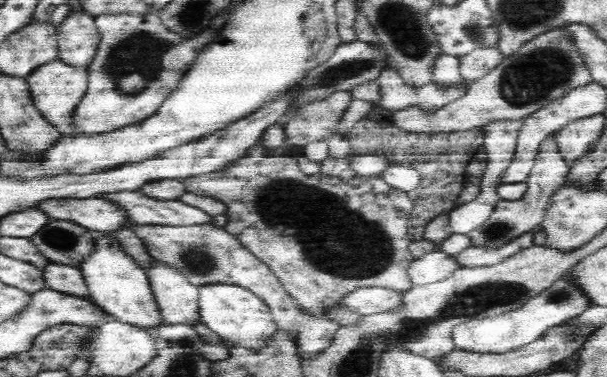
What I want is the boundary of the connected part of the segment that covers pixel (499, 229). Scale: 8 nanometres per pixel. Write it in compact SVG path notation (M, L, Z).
M558 131L547 135L547 138L544 138L540 144L538 158L536 158L532 174L528 176L528 189L524 198L514 202L506 200L500 202L489 220L468 232L470 245L488 249L502 248L512 241L540 229L544 218L548 216L548 208L552 206L556 194L560 192L562 187L565 187L569 174L568 166L566 166L562 153L560 153L560 145L556 141L556 136L558 136Z

